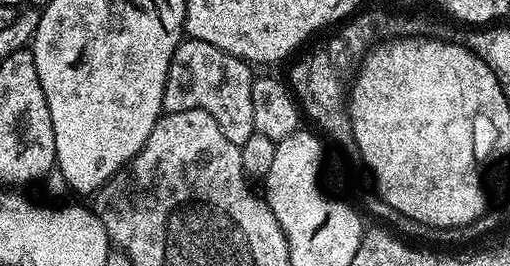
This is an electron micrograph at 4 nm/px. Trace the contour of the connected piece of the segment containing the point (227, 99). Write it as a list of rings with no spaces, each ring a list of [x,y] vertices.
[[[187,37],[179,44],[179,48],[173,53],[173,61],[169,65],[169,73],[165,77],[165,93],[163,94],[163,109],[168,111],[188,111],[189,109],[201,109],[221,125],[221,133],[233,141],[233,145],[240,147],[249,141],[249,137],[256,134],[253,125],[253,82],[252,68],[244,59],[233,57],[205,41]]]

